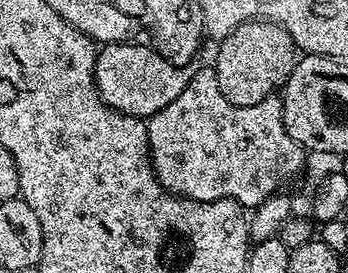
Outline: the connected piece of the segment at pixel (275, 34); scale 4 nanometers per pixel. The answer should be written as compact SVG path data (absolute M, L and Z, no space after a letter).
M256 18L237 26L224 40L218 41L213 67L221 94L233 106L257 106L266 96L278 93L297 63L297 49L287 29L273 20Z

